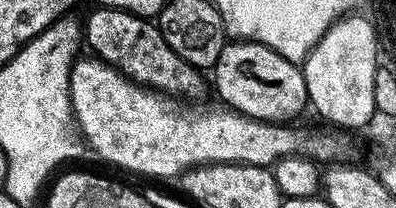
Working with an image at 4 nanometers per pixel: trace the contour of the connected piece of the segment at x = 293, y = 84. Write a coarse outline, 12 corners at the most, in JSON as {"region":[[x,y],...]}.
{"region":[[255,40],[214,63],[225,107],[290,122],[308,108],[301,67]]}

